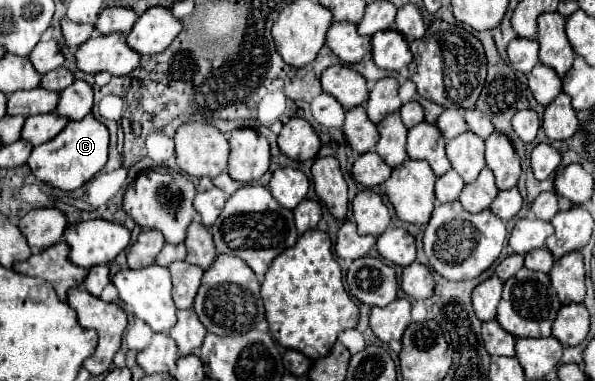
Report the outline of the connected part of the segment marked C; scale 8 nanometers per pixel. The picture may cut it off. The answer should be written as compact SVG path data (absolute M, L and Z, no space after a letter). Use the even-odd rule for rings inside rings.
M91 113L81 121L69 121L59 137L47 141L47 145L39 145L31 151L27 165L31 173L61 191L75 191L89 183L95 173L99 173L107 163L107 147L109 147L109 131L103 123L99 123Z

